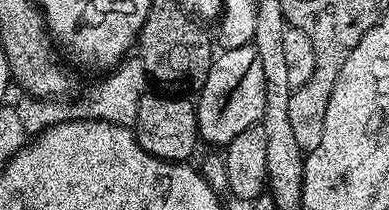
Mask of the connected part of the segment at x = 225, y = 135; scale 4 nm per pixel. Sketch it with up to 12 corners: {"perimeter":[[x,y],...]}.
{"perimeter":[[253,44],[219,52],[197,94],[198,135],[229,145],[264,115]]}

